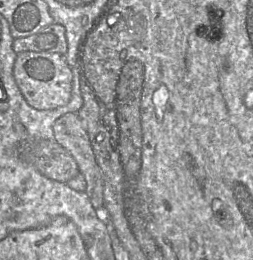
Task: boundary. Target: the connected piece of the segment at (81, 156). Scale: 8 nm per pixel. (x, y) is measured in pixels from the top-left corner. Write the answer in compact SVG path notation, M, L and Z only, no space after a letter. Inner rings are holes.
M66 113L59 117L53 125L54 139L73 157L79 171L86 181L86 194L93 207L104 209L104 179L101 168L96 161L95 154L85 126L77 113Z

